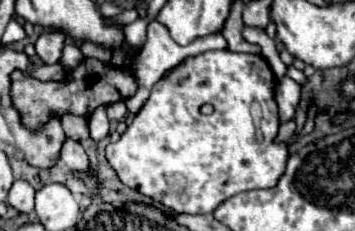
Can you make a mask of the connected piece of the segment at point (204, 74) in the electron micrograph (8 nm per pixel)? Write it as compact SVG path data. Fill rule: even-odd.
M224 49L224 51L206 51L206 53L200 53L196 57L190 57L182 65L178 65L166 79L158 81L152 87L152 93L150 93L148 101L136 113L132 125L122 133L120 141L118 143L110 143L106 147L106 159L112 165L112 169L118 173L118 177L122 179L124 185L128 185L130 189L150 197L152 201L156 201L164 209L170 209L170 211L176 211L176 213L192 213L192 215L212 213L222 201L226 201L228 197L232 197L232 195L236 195L240 191L250 191L250 189L262 189L262 187L276 185L278 177L284 173L286 159L288 159L288 147L286 147L286 143L278 143L276 145L272 141L276 137L276 133L278 133L278 127L280 127L280 123L278 123L278 107L276 107L276 101L274 101L274 87L276 87L276 77L274 77L270 65L266 63L266 59L262 55L232 53L232 51ZM206 103L210 103L214 107L212 115L200 113L200 107L206 105Z

